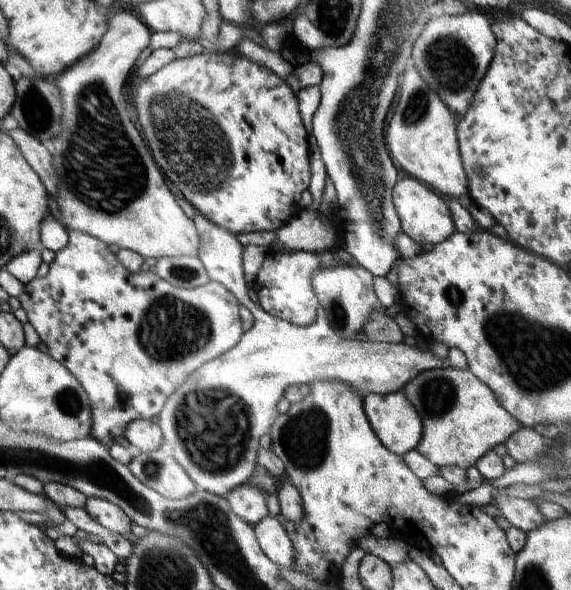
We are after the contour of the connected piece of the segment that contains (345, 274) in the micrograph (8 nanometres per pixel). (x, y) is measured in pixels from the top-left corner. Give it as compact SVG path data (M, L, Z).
M340 251L338 253L344 263L330 266L325 270L321 264L314 270L310 282L312 282L312 290L316 294L317 304L324 308L325 316L332 330L338 332L342 338L353 339L356 334L362 331L362 326L368 322L368 318L374 310L378 310L382 314L387 313L375 296L373 275L360 264L355 264L350 256Z

